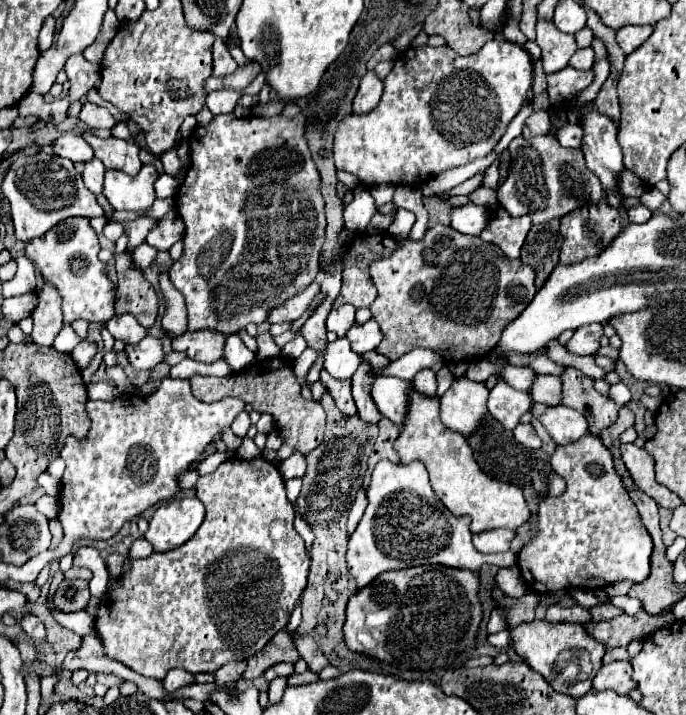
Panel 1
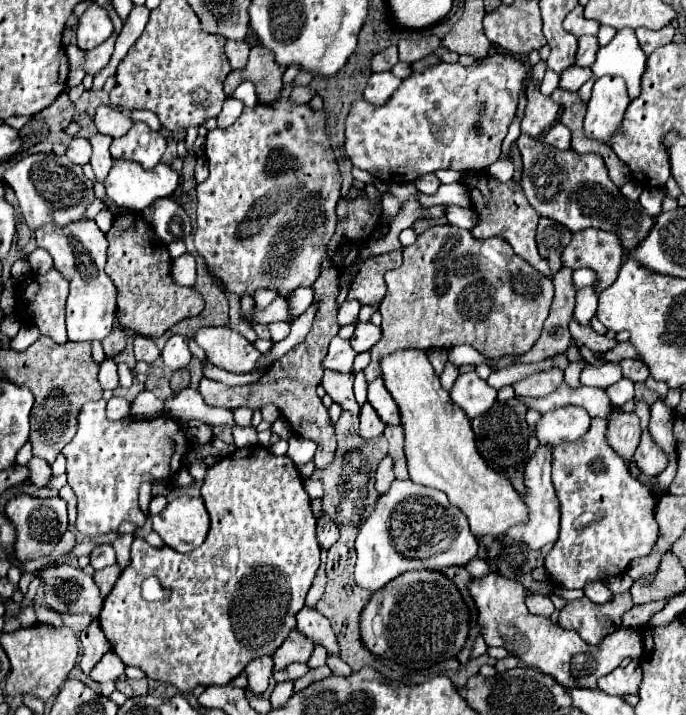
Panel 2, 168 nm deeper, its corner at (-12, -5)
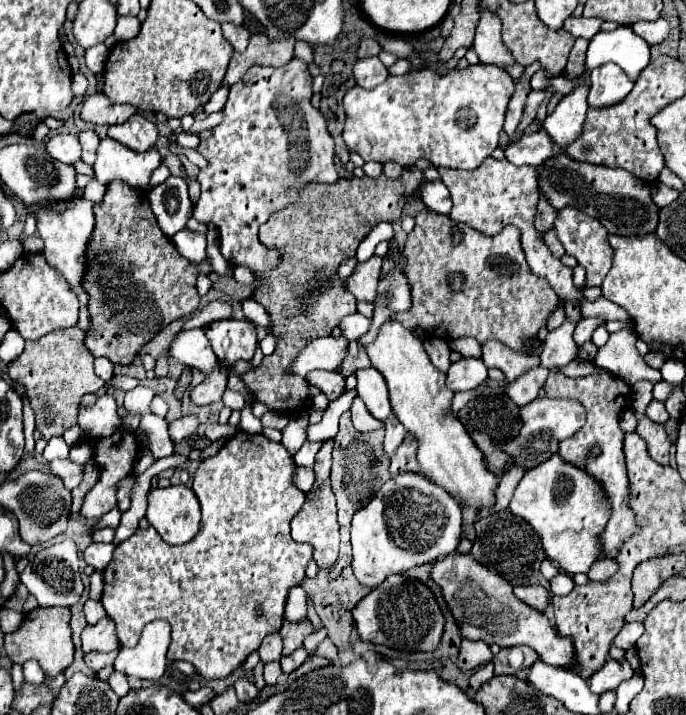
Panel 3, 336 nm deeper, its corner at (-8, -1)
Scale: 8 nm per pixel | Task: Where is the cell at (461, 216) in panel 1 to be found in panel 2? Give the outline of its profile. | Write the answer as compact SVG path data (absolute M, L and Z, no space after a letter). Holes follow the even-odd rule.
M448 205L446 209L446 217L452 225L462 227L462 229L472 229L476 225L478 213L474 209L464 209L464 207L456 207L456 205Z

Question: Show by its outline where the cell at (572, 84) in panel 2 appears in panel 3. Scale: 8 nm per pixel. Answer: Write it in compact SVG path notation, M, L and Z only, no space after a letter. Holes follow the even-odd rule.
M584 85L576 87L570 95L566 95L560 101L556 111L546 117L544 127L546 127L548 135L560 147L572 143L572 139L576 139L580 135L580 129L586 119L586 111L588 111L586 95L588 95L588 87L584 87Z

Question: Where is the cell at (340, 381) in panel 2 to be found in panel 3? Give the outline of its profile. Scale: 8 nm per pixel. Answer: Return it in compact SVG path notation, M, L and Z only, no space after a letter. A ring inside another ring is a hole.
M312 371L304 379L308 385L318 387L330 401L338 399L344 393L344 377L336 371Z

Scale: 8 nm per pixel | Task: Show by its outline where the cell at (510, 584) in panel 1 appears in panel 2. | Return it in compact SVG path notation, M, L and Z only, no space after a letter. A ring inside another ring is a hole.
M490 573L482 579L472 579L468 589L476 601L480 613L478 623L482 627L486 643L506 647L508 653L522 661L526 667L538 667L542 673L550 675L566 689L596 689L596 681L616 669L622 659L638 659L642 655L640 637L630 633L628 629L618 629L604 637L602 643L588 645L576 631L566 631L546 617L530 615L526 609L526 597L530 595L530 591L514 579Z

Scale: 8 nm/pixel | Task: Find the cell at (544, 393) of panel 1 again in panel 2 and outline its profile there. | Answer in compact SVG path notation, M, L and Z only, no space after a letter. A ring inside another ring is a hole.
M550 369L542 373L534 373L512 387L516 387L516 395L530 395L530 397L546 397L554 393L560 383L564 381L564 371L562 369Z

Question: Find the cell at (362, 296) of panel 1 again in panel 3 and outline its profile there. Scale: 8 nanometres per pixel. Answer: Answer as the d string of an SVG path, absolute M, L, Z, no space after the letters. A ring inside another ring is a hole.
M372 255L368 261L356 265L356 269L346 281L346 289L356 297L356 301L370 301L370 303L374 301L380 267L382 267L382 257L378 255Z

